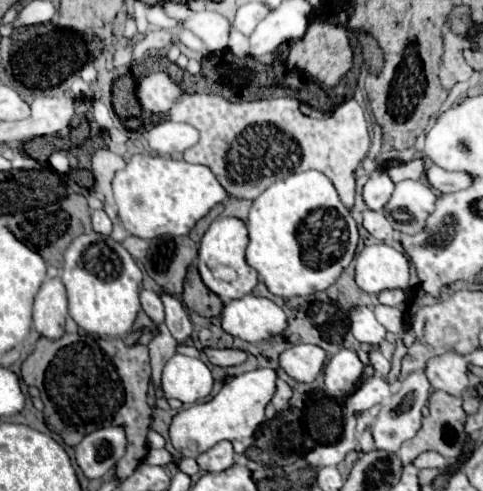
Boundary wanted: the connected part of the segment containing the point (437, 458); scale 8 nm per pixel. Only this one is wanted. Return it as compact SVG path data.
M425 451L425 453L421 453L421 455L413 461L413 465L415 465L417 469L425 469L425 467L445 469L445 467L447 467L447 459L445 459L443 455L439 455L439 453L435 453L435 451Z

